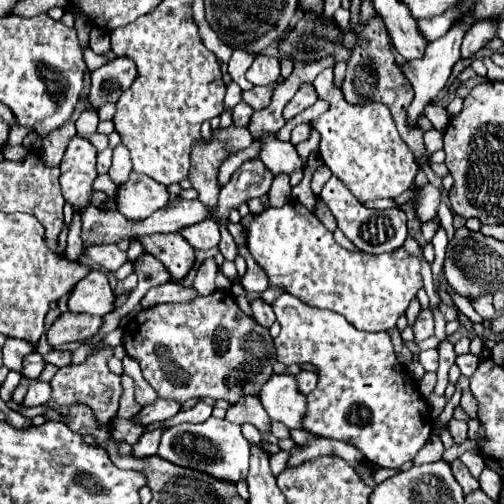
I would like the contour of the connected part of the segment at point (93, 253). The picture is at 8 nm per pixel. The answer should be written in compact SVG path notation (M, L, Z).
M107 244L107 246L91 246L85 250L85 254L99 266L115 272L119 266L123 266L125 262L129 262L127 252L121 252L117 246Z

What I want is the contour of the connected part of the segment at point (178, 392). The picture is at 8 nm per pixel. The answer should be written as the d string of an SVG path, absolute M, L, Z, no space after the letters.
M217 290L209 296L197 296L185 304L161 304L149 310L143 310L135 316L123 336L125 350L131 358L141 364L143 378L151 384L151 388L161 396L177 402L187 402L191 398L211 396L215 400L237 402L241 396L259 394L261 386L273 374L275 364L275 346L269 330L259 326L253 318L245 316L231 292Z

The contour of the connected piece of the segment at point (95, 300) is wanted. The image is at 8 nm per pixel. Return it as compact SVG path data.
M93 270L89 276L85 276L85 280L79 280L69 294L69 310L93 316L105 316L115 310L115 298L107 274Z

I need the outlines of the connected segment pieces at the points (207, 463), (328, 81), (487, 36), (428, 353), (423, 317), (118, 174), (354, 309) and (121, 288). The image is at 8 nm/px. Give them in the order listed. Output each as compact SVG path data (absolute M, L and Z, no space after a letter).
M211 416L201 424L179 424L167 428L161 438L157 454L163 460L169 460L171 464L205 472L215 480L229 480L229 484L239 484L241 480L247 478L249 448L251 444L241 434L241 426Z
M327 68L319 72L313 86L319 98L331 104L331 108L323 116L311 122L311 128L321 134L319 152L325 166L331 168L331 172L339 180L343 180L343 184L353 192L355 198L359 198L359 202L395 198L403 194L411 186L419 168L415 164L413 152L407 148L395 128L389 108L385 108L383 104L347 104L341 88L333 84L333 72Z
M481 20L475 22L469 32L465 34L465 40L461 44L461 60L471 58L477 50L481 50L493 36L497 30L497 22L495 20Z
M425 350L425 352L419 354L419 362L423 364L423 368L425 368L427 372L437 372L437 364L439 364L437 360L439 360L437 350Z
M423 310L413 326L413 332L415 332L415 342L421 342L429 336L433 336L433 314L431 310Z
M119 144L115 150L113 150L113 166L109 168L109 176L111 180L119 186L119 184L125 184L125 180L129 178L131 174L131 158L129 158L129 150Z
M289 200L283 208L261 210L259 214L253 216L245 232L247 232L247 248L253 260L265 270L269 288L281 288L287 294L299 298L303 304L309 304L311 308L333 310L345 316L359 330L379 332L379 330L395 328L399 316L405 314L409 302L423 288L421 260L409 254L403 246L379 256L349 252L343 246L339 246L333 238L333 233L297 200Z
M133 272L133 274L127 276L125 280L119 280L119 282L117 282L117 286L115 286L115 296L121 296L121 294L131 292L135 286L137 286L137 274Z

